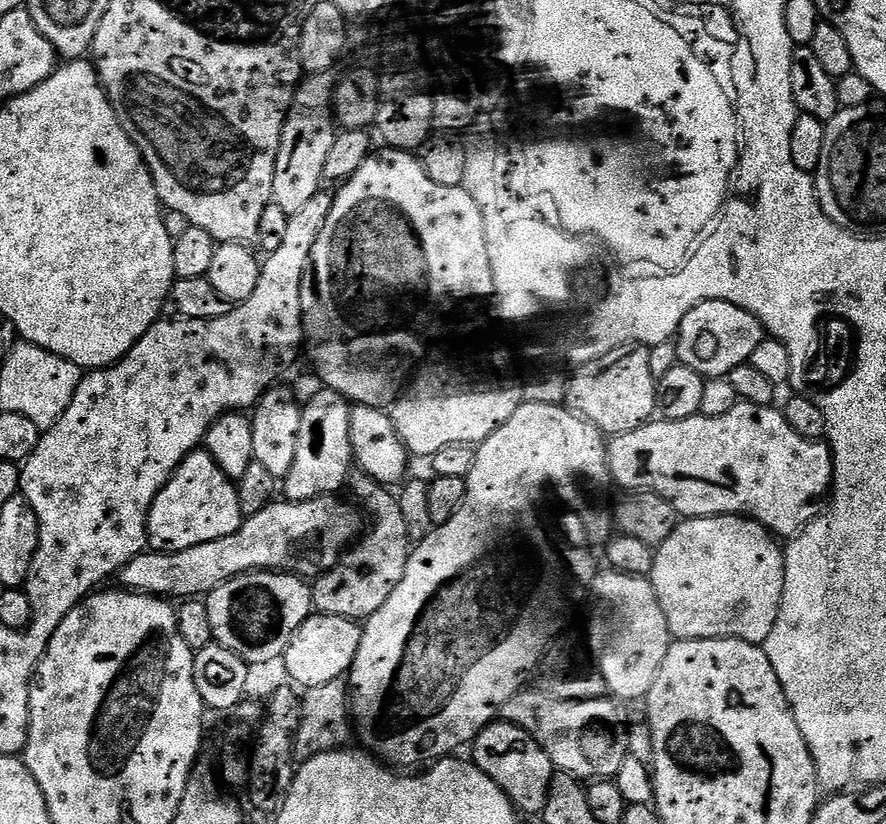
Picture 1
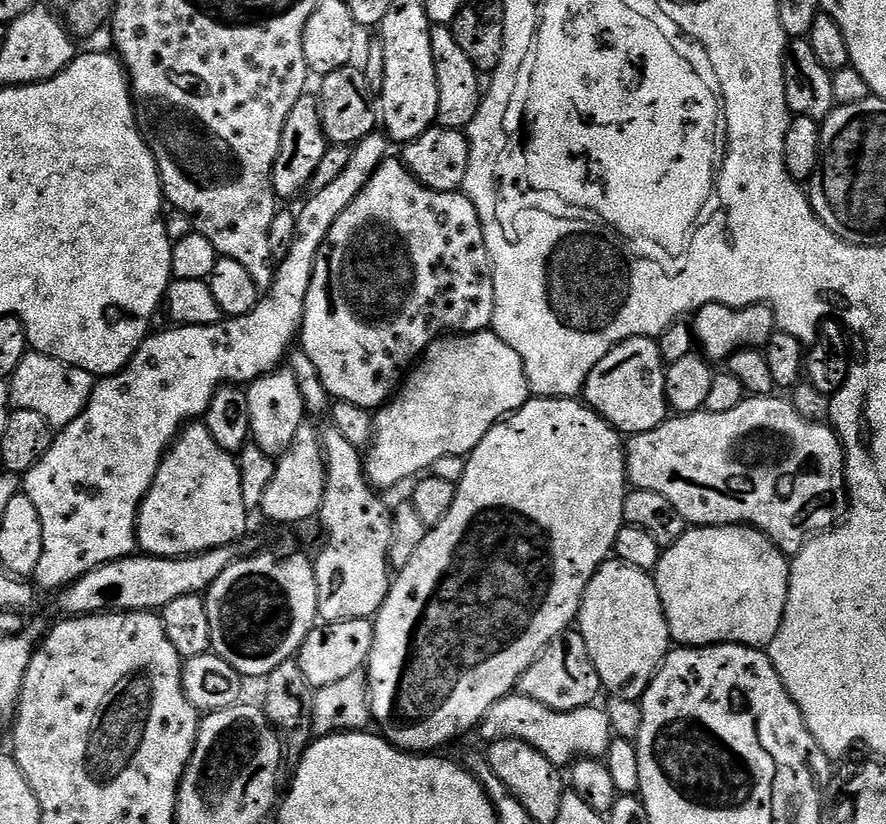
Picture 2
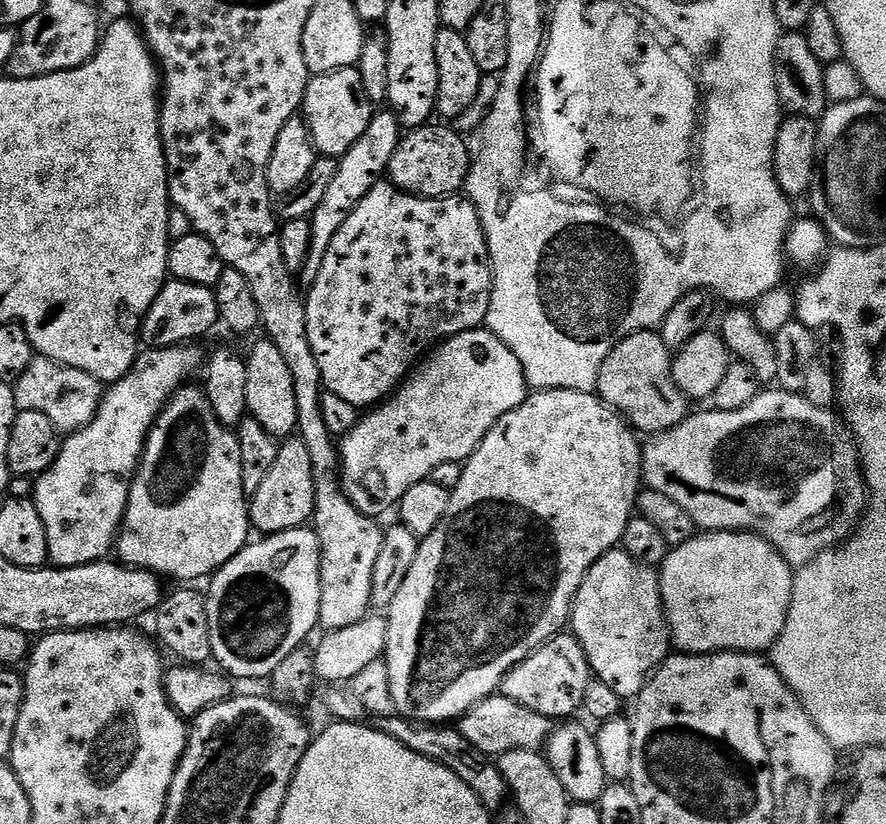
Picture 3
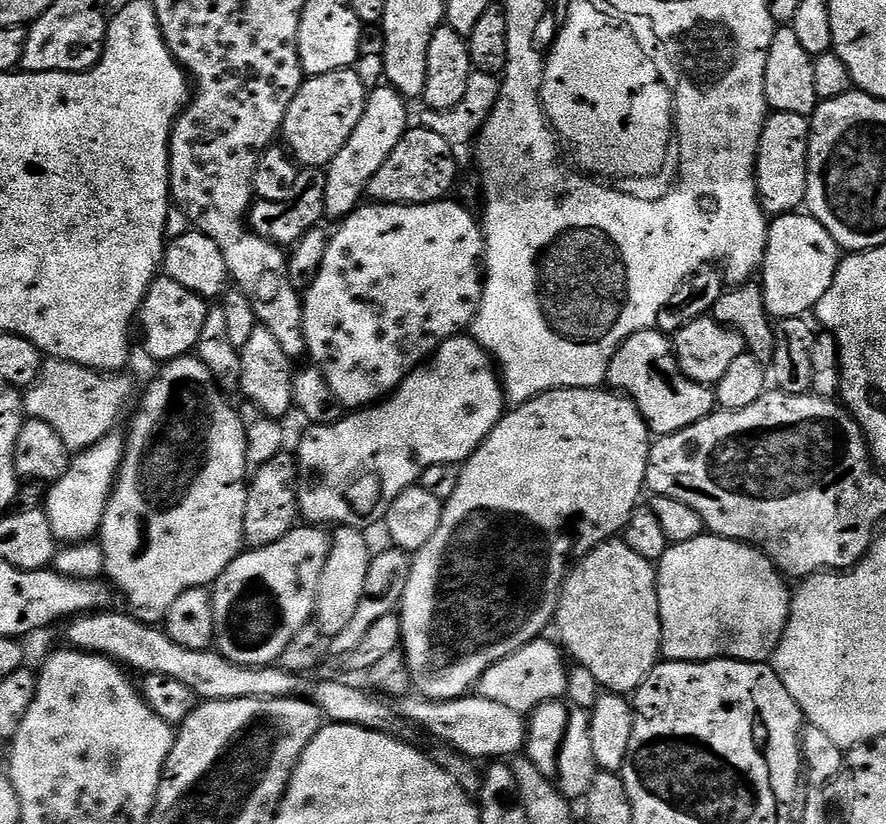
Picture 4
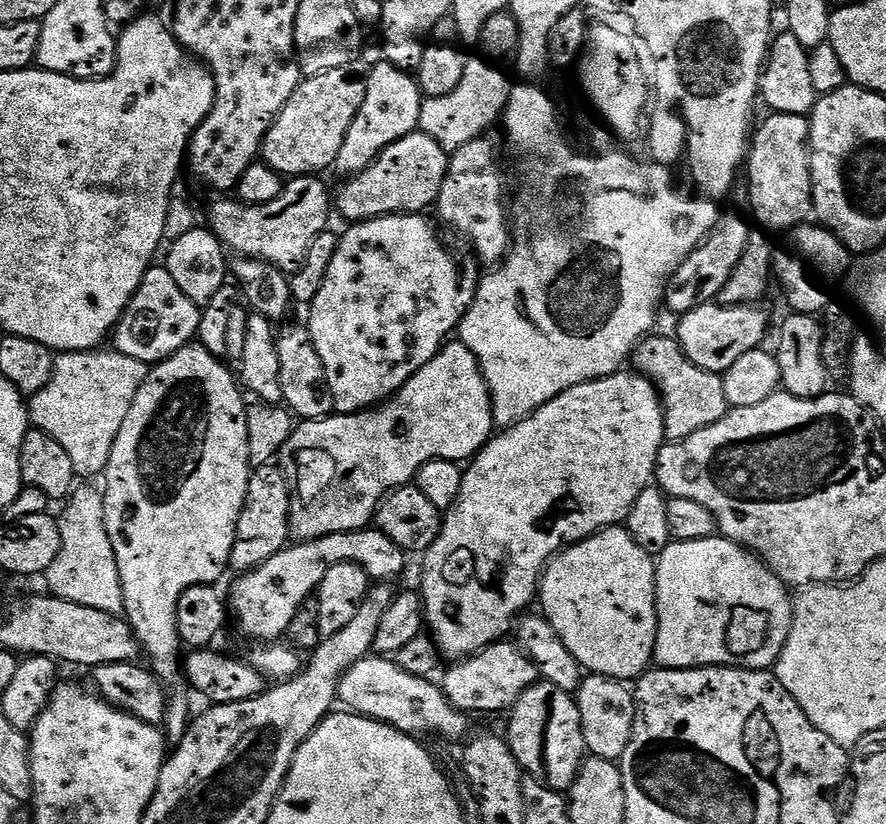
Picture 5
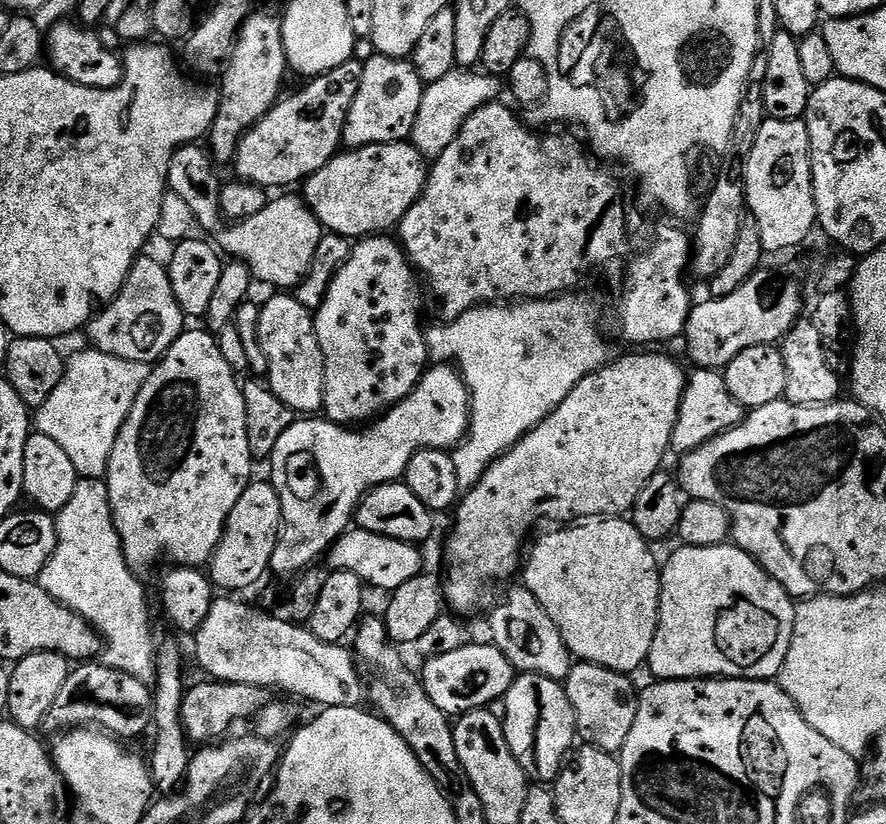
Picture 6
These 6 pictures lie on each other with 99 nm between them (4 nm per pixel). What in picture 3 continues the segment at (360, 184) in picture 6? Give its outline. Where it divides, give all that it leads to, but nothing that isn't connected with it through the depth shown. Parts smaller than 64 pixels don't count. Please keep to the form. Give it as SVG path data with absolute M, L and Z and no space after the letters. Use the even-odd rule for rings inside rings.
M429 122L422 125L421 128L413 128L401 135L398 146L394 150L394 158L390 158L386 176L395 188L408 192L411 196L440 200L443 196L457 195L467 185L469 163L467 139L457 132L455 127L449 126L447 123Z

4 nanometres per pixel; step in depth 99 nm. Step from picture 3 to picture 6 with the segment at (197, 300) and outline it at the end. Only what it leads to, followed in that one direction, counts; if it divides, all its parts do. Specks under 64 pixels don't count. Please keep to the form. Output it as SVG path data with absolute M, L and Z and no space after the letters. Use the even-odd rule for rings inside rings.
M141 254L134 262L122 290L103 310L97 311L86 325L88 340L93 349L130 362L142 362L149 366L159 362L170 346L186 331L186 317L174 298L174 286L170 286L170 274L149 254Z

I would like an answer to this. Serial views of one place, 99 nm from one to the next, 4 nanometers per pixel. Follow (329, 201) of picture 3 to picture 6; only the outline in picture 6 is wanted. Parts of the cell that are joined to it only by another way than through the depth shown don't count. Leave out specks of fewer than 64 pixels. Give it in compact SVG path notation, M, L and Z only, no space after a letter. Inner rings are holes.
M379 54L363 61L363 66L362 82L346 118L343 147L351 150L371 144L407 141L414 130L418 106L422 106L422 94L426 87L416 67L407 59L395 60Z

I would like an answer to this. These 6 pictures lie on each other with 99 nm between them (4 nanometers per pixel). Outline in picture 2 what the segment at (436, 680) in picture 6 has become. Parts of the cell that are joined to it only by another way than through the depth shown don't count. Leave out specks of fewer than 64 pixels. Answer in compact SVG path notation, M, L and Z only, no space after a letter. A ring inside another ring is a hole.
M569 630L555 636L522 674L518 692L526 698L534 698L534 702L542 702L542 706L550 706L550 710L555 712L569 712L595 705L602 685L580 631Z

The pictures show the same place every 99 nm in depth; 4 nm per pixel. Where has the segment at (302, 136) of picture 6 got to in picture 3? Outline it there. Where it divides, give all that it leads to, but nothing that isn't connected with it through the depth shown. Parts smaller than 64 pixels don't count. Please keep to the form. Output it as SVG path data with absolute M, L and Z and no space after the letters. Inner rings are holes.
M357 67L339 68L333 72L322 72L309 79L304 91L302 119L308 126L312 147L320 156L339 158L346 155L350 146L366 134L374 115L374 104L362 86L362 74Z

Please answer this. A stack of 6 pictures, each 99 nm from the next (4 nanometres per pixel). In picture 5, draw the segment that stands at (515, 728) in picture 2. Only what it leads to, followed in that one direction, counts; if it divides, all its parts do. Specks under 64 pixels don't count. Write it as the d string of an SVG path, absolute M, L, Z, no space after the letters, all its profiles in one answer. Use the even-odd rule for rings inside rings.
M370 654L366 659L350 666L350 670L346 670L346 674L340 679L338 700L355 715L380 720L407 736L441 736L444 740L463 741L469 735L469 717L459 712L444 697L443 687L439 683L431 684L432 682L423 676L406 674L406 670L397 666L395 659Z

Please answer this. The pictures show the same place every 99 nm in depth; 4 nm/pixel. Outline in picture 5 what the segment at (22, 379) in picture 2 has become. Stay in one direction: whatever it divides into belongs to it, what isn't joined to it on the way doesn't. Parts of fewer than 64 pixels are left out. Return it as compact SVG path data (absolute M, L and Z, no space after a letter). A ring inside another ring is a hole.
M115 350L61 352L55 357L52 381L30 397L30 424L37 432L45 432L66 450L74 462L77 477L99 477L110 462L110 450L142 382L146 382L149 365Z

